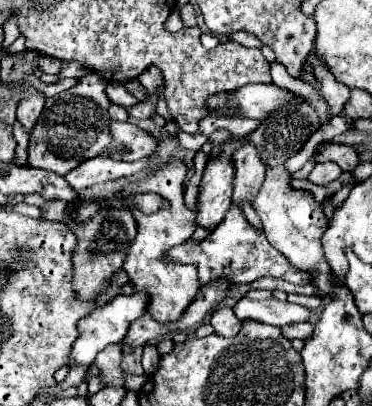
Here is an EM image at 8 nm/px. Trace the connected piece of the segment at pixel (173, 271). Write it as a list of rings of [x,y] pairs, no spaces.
[[[169,160],[155,174],[149,174],[143,180],[137,180],[137,182],[121,188],[121,196],[125,196],[125,198],[131,194],[155,192],[163,200],[167,200],[167,206],[159,208],[159,212],[155,212],[155,214],[143,214],[137,206],[133,206],[133,204],[129,206],[133,218],[137,222],[137,236],[123,260],[123,270],[129,274],[129,282],[133,284],[133,290],[145,292],[149,296],[147,312],[159,322],[177,320],[201,288],[195,266],[191,266],[191,264],[183,266],[183,264],[175,264],[175,262],[167,260],[167,250],[189,240],[195,230],[195,224],[191,224],[195,214],[193,214],[193,210],[189,210],[185,206],[185,200],[183,200],[185,174],[187,174],[187,166],[181,160]]]

